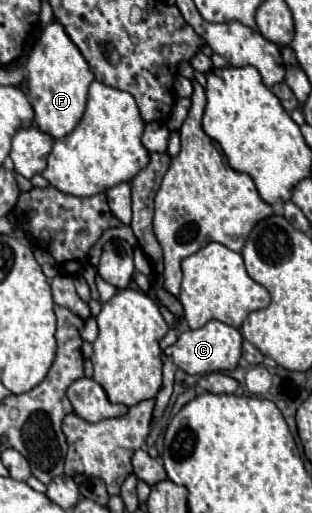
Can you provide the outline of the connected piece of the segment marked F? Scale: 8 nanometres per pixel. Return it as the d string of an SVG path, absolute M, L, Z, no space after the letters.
M51 21L41 31L39 41L29 53L27 59L27 81L29 81L29 101L35 109L35 123L39 131L51 135L53 139L61 139L71 133L79 119L83 117L87 103L89 83L95 79L81 51L77 51L75 43L65 35L63 27L57 21Z

